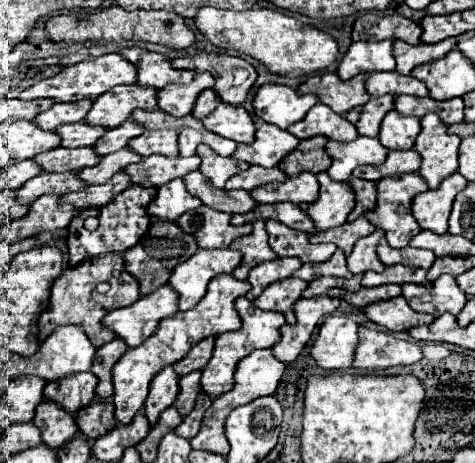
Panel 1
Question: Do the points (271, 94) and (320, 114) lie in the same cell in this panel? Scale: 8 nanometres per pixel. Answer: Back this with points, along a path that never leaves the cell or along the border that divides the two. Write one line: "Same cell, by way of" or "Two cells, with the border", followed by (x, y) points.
Two cells, with the border (287, 130), (293, 123), (298, 123), (301, 119), (304, 119), (307, 111), (319, 102)

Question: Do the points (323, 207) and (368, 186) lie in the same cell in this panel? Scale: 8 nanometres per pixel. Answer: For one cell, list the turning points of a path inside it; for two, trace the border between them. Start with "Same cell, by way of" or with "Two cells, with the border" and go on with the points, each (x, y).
Two cells, with the border (348, 180), (352, 190), (355, 191), (356, 197), (355, 208), (349, 213), (348, 220)

